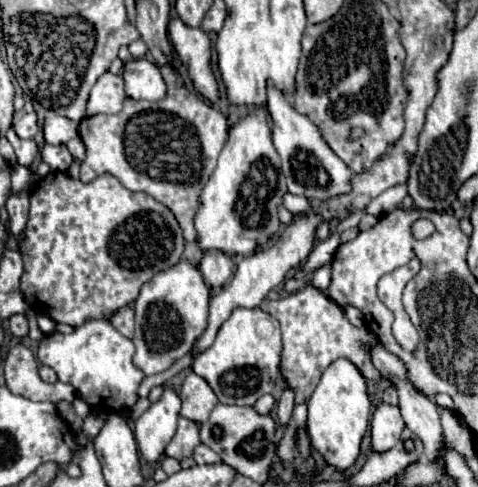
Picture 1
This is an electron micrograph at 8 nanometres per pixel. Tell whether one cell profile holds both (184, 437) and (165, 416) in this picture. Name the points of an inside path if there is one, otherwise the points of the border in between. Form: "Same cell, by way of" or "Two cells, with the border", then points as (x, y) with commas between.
Two cells, with the border (164, 455), (165, 448), (169, 445), (169, 442), (171, 442), (173, 436), (175, 435), (175, 432), (177, 431), (178, 419), (180, 418), (180, 416)

